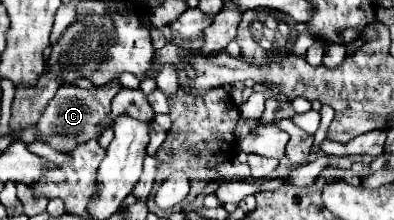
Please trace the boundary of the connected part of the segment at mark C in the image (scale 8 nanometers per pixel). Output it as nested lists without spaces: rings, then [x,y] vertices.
[[[112,81],[102,87],[80,89],[80,87],[60,87],[56,97],[48,103],[46,111],[38,121],[38,135],[42,141],[50,143],[56,151],[66,151],[66,147],[74,147],[72,143],[86,143],[92,137],[98,137],[100,131],[96,123],[100,123],[110,113],[110,101],[120,91],[120,83]]]

